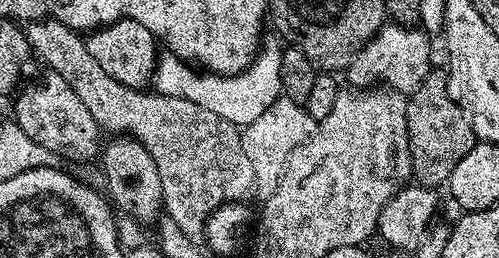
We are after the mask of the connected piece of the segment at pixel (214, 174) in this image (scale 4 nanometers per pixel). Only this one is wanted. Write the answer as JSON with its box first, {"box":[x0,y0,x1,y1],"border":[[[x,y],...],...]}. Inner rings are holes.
{"box":[25,18,254,239],"border":[[[49,18],[38,19],[34,22],[28,22],[25,27],[26,37],[29,41],[30,50],[37,56],[41,55],[42,59],[49,65],[48,70],[52,73],[58,74],[73,91],[75,95],[79,96],[79,99],[86,104],[87,111],[91,112],[98,123],[98,125],[106,132],[115,135],[130,135],[134,136],[137,141],[142,142],[151,155],[151,159],[155,162],[155,167],[158,168],[159,181],[163,187],[163,209],[166,214],[175,219],[175,222],[179,223],[180,230],[183,231],[184,235],[197,239],[206,232],[206,225],[209,221],[209,217],[213,212],[216,211],[221,205],[226,205],[229,202],[244,202],[245,196],[254,192],[254,167],[251,166],[251,159],[248,158],[247,153],[242,147],[241,132],[240,128],[236,125],[231,124],[227,119],[220,118],[219,115],[215,114],[215,111],[210,111],[207,107],[202,107],[197,103],[188,102],[187,99],[176,98],[175,96],[163,96],[153,91],[135,89],[127,87],[126,84],[119,83],[118,80],[112,79],[111,75],[107,75],[107,71],[103,70],[91,53],[87,50],[87,45],[84,38],[78,33],[78,30],[67,27],[66,24],[59,23],[57,20],[51,20]]]}

